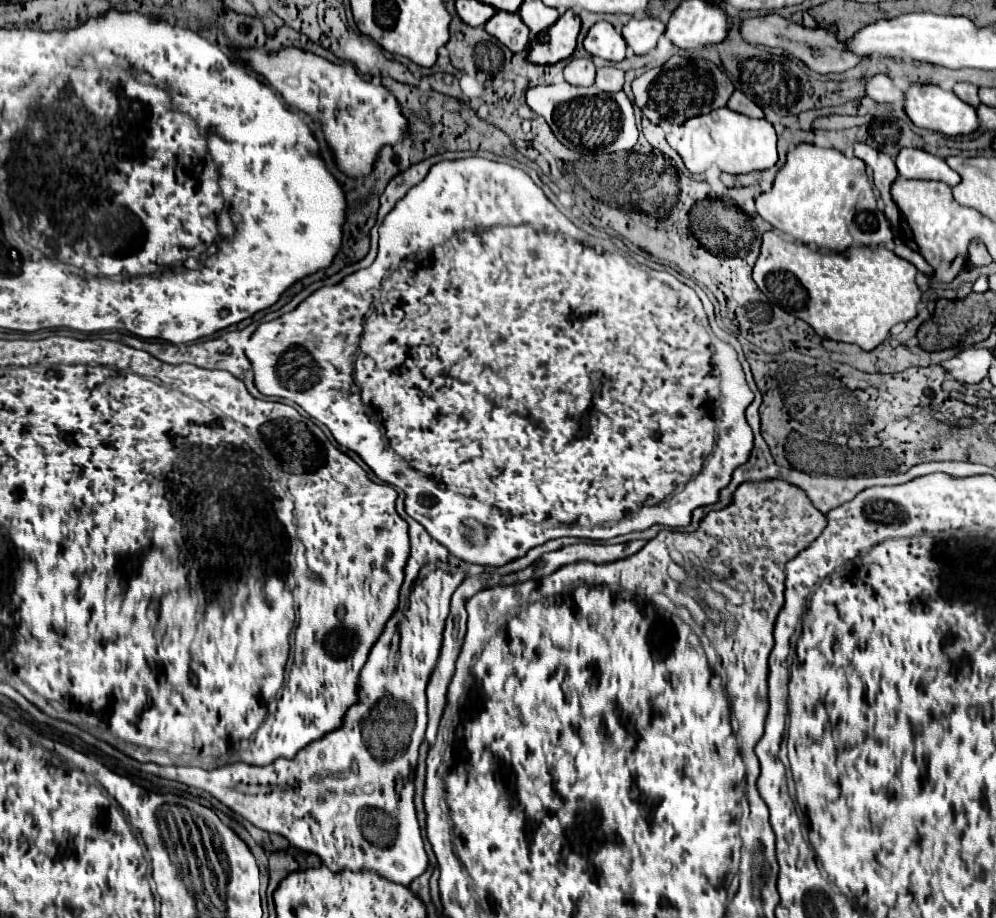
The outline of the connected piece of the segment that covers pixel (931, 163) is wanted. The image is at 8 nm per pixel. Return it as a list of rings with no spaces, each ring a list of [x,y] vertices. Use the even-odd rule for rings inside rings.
[[[901,149],[897,155],[897,169],[905,179],[943,181],[949,187],[957,185],[961,179],[943,159],[923,149]]]

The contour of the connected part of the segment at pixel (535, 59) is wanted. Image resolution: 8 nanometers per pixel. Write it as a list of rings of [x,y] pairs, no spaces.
[[[569,9],[565,11],[547,31],[549,31],[549,43],[539,47],[531,43],[531,49],[527,53],[527,59],[531,63],[537,65],[545,65],[545,63],[557,63],[561,59],[567,59],[573,49],[575,49],[575,41],[581,29],[581,19],[577,15],[577,11]]]

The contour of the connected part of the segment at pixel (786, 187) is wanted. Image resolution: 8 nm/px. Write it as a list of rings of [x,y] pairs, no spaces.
[[[801,143],[787,153],[785,167],[777,173],[771,193],[763,193],[757,197],[757,213],[771,223],[781,233],[791,235],[793,239],[805,245],[817,245],[819,248],[831,251],[845,251],[851,245],[883,245],[895,239],[895,231],[889,227],[887,233],[887,219],[877,209],[877,201],[873,195],[873,187],[867,177],[867,165],[861,159],[847,159],[837,149],[825,149],[817,145]]]

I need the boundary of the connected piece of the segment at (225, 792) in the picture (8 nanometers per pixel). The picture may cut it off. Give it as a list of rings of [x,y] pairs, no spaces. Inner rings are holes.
[[[401,491],[397,513],[409,523],[411,539],[405,581],[399,591],[399,607],[369,651],[367,663],[359,675],[359,701],[347,709],[343,717],[345,723],[339,729],[323,735],[313,747],[299,751],[295,759],[285,761],[285,757],[279,757],[263,767],[247,763],[229,763],[211,771],[199,767],[163,767],[157,763],[137,763],[109,744],[103,745],[103,751],[141,771],[177,779],[189,787],[211,793],[255,827],[285,835],[295,847],[317,853],[331,871],[371,869],[401,885],[409,885],[423,875],[429,867],[429,859],[415,809],[415,769],[427,727],[425,689],[441,655],[443,629],[449,615],[445,601],[451,599],[465,577],[483,573],[485,567],[465,565],[465,561],[457,561],[443,545],[437,545],[437,541],[403,511]],[[377,713],[379,721],[373,723],[379,727],[379,735],[377,743],[371,743],[369,737],[365,737],[365,729],[371,725],[371,715],[377,717]],[[315,773],[323,773],[323,779],[311,781]]]

